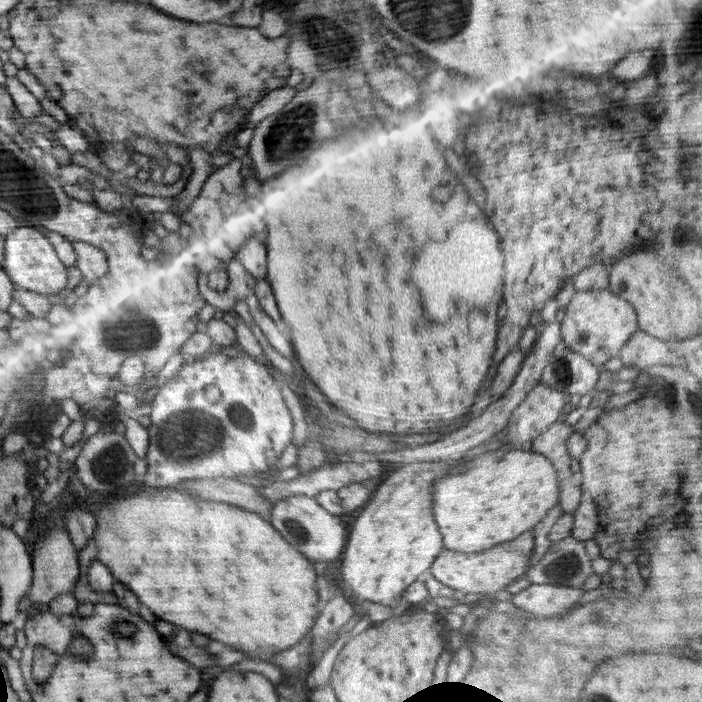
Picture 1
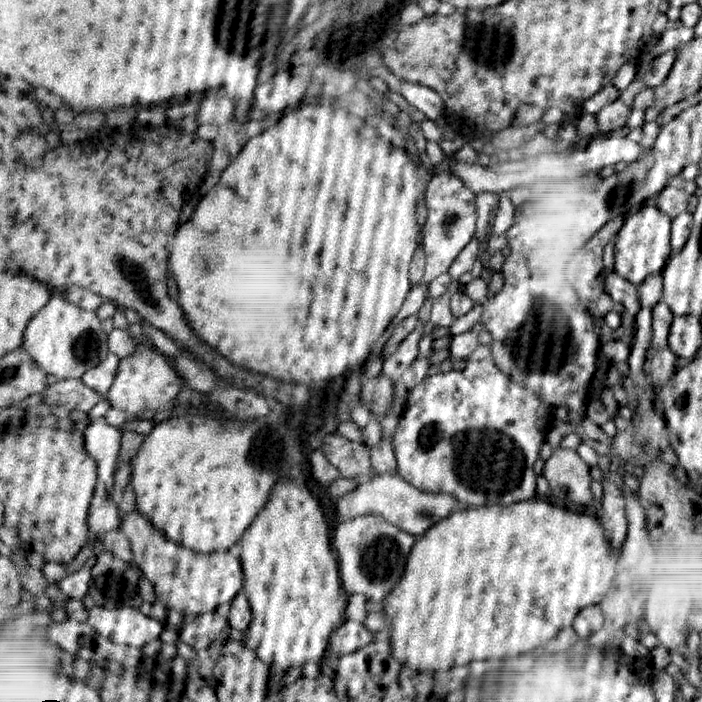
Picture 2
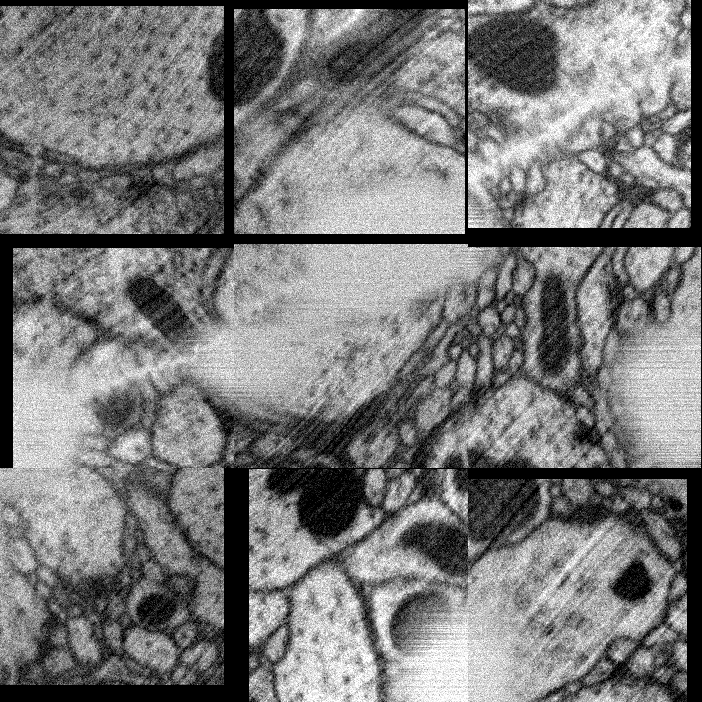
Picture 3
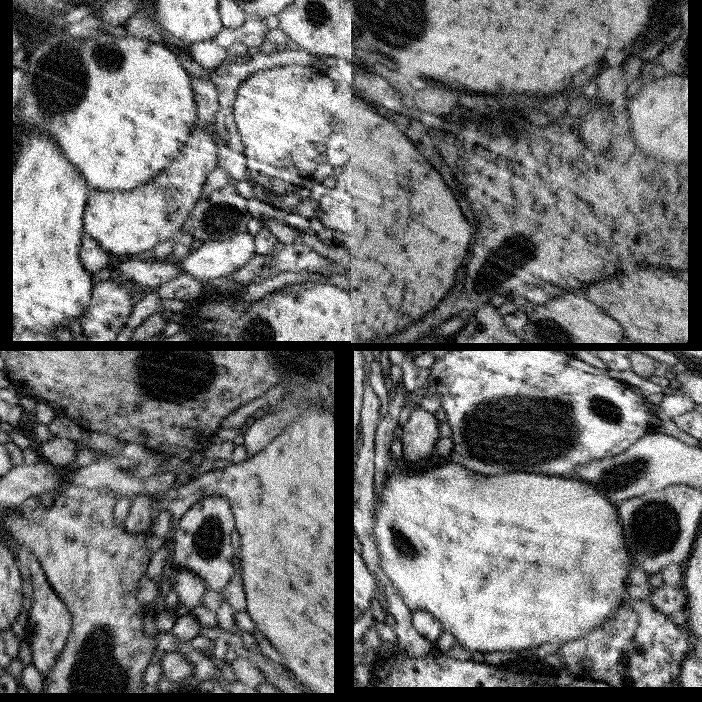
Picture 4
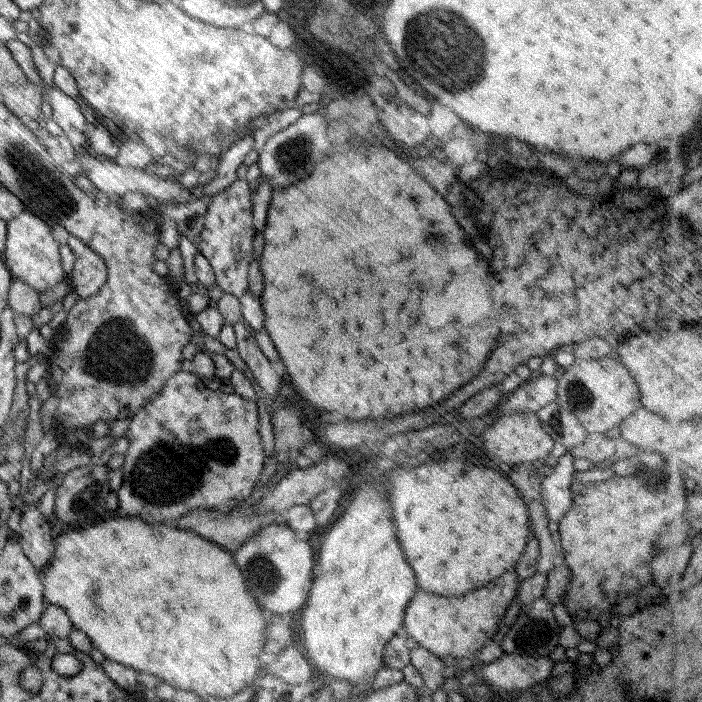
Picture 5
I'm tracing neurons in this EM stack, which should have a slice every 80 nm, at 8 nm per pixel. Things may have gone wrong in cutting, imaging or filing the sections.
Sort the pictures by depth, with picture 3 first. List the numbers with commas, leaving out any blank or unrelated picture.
3, 4, 2, 5, 1

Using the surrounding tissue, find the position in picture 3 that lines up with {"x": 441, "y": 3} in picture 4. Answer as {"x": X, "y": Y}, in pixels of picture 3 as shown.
{"x": 190, "y": 72}

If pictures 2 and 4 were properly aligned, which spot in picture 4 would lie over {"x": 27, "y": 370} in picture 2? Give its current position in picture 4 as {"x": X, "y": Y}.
{"x": 299, "y": 8}

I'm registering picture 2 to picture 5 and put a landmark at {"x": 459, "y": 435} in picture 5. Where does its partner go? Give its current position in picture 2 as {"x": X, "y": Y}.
{"x": 202, "y": 395}

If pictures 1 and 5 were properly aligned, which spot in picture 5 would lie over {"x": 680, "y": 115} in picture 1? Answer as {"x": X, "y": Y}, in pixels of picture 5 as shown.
{"x": 683, "y": 208}

